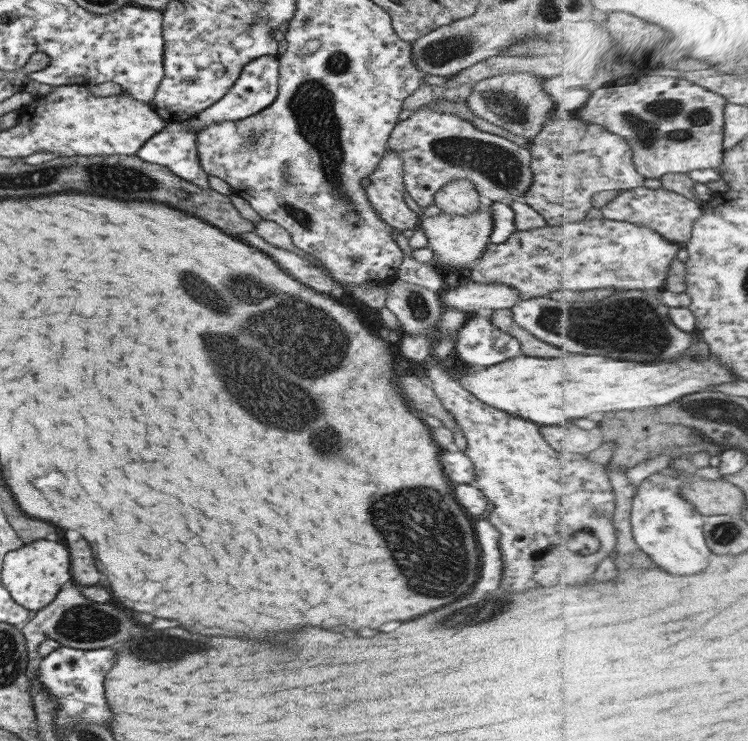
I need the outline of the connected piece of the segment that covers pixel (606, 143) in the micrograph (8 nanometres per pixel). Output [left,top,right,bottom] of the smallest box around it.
[524,107,646,222]

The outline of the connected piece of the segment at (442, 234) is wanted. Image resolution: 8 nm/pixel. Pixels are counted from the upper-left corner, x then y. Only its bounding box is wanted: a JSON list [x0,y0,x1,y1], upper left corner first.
[417,201,494,268]

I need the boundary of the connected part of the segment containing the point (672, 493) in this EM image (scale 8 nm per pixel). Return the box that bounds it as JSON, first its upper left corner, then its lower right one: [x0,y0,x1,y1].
[633,466,724,576]

